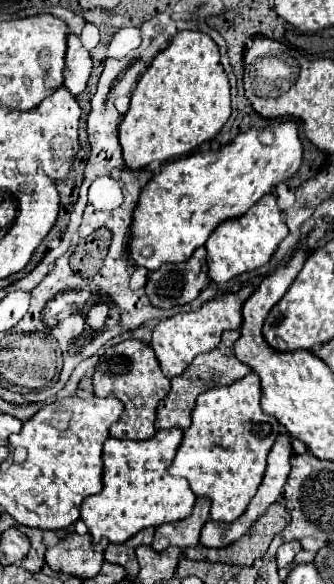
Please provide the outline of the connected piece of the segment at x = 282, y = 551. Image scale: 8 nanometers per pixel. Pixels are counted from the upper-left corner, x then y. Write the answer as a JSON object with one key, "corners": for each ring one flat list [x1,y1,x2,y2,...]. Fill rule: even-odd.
{"corners":[[289,541,289,543,283,543,275,555,277,559,277,567,287,567,291,565,291,561,295,559,295,555,301,551,301,545,299,541]]}

